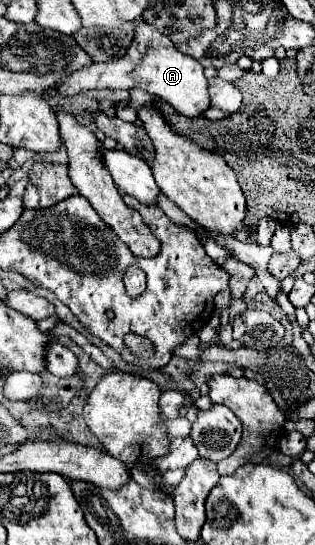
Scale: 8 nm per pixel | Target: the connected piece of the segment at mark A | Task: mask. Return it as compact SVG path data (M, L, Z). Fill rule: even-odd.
M145 21L135 27L135 39L123 57L107 63L89 65L87 69L63 77L59 89L55 89L55 95L69 97L77 95L79 91L91 89L143 89L153 97L167 101L173 109L177 109L177 113L185 117L199 117L211 107L207 79L203 75L201 63L177 51L171 39L167 39L159 29Z

